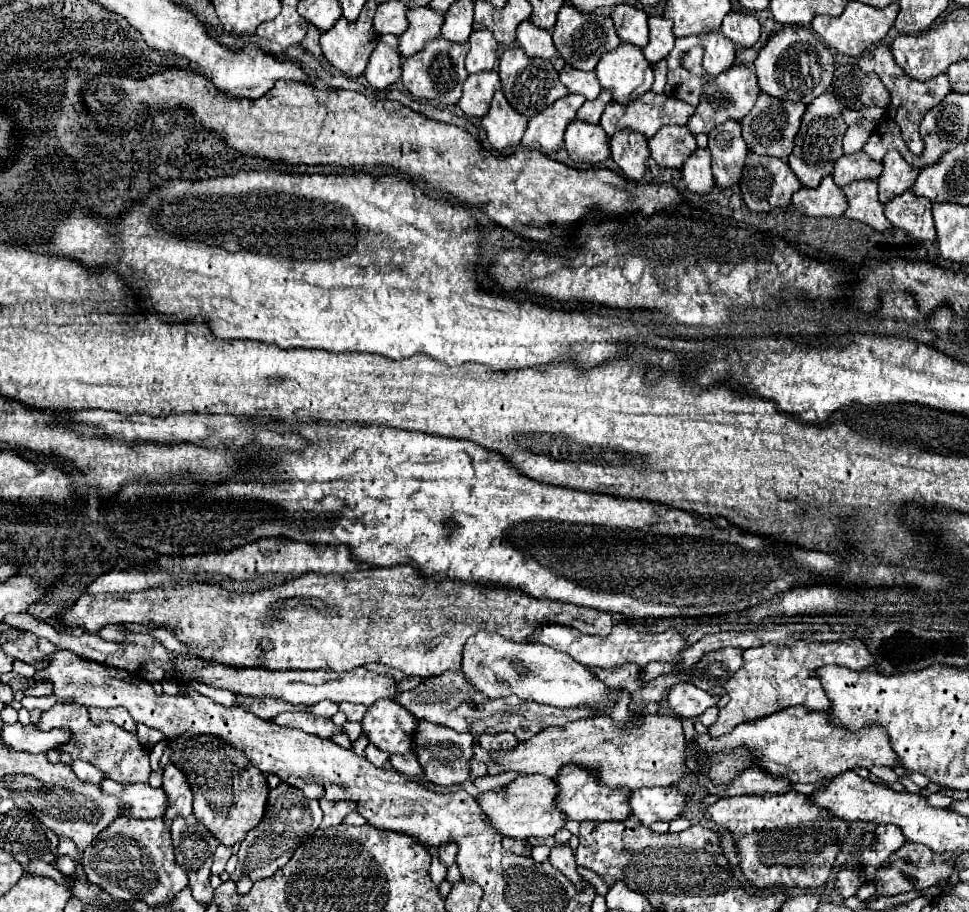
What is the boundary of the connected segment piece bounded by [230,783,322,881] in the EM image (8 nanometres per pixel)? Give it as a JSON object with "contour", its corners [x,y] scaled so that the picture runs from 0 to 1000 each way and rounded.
{"contour":[[[289,859],[285,865],[279,865],[272,896],[268,905],[262,907],[258,916],[254,916],[252,922],[248,924],[246,951],[237,965],[246,966],[252,959],[256,959],[260,966],[266,966],[270,962],[281,962],[283,955],[287,955],[299,944],[299,938],[310,929],[310,924],[330,907],[330,900],[332,900],[332,889],[328,885],[328,878],[318,876],[308,863]]]}

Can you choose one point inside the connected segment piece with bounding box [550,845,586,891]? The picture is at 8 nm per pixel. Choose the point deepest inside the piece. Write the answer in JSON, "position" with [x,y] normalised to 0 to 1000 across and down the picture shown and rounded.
{"position":[580,941]}

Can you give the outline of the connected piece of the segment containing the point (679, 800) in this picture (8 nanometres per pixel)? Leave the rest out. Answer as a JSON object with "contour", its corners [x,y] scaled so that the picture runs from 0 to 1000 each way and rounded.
{"contour":[[[673,863],[652,867],[650,876],[652,894],[665,905],[671,907],[677,900],[693,900],[706,891],[708,874],[698,863]]]}

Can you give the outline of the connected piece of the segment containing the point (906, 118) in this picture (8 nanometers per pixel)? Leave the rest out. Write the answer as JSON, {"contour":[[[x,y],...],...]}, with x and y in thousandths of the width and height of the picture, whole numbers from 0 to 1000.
{"contour":[[[904,49],[904,52],[896,54],[896,56],[888,63],[885,69],[888,69],[890,78],[900,78],[900,80],[904,80],[904,82],[910,87],[912,95],[918,100],[918,106],[921,106],[914,124],[916,124],[918,130],[923,130],[923,133],[929,137],[931,150],[933,150],[937,163],[939,163],[941,168],[949,170],[954,157],[951,157],[949,150],[943,150],[943,144],[947,144],[949,133],[951,133],[951,126],[954,126],[958,120],[962,120],[966,113],[970,113],[970,111],[980,102],[978,82],[972,80],[972,82],[968,82],[966,87],[960,87],[960,89],[943,89],[943,87],[939,87],[939,84],[923,69],[923,63],[921,63],[921,58],[918,58],[918,52],[914,52],[914,49]]]}

